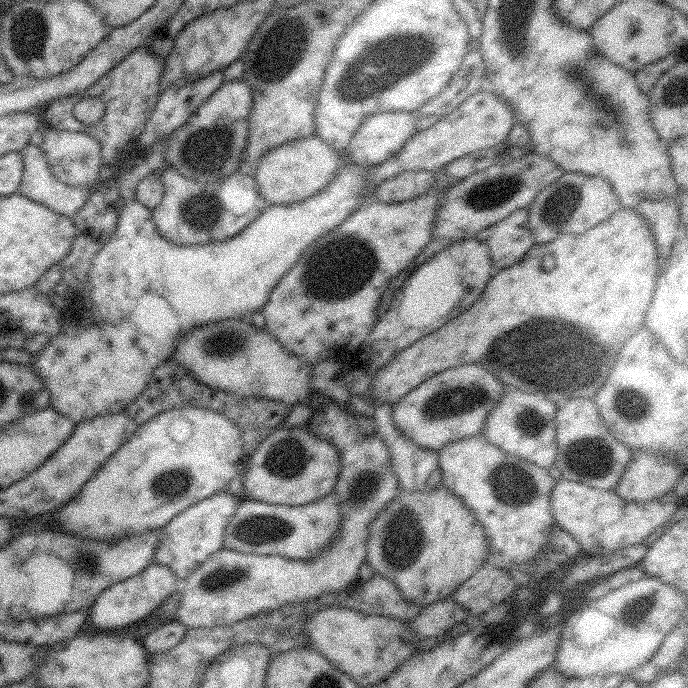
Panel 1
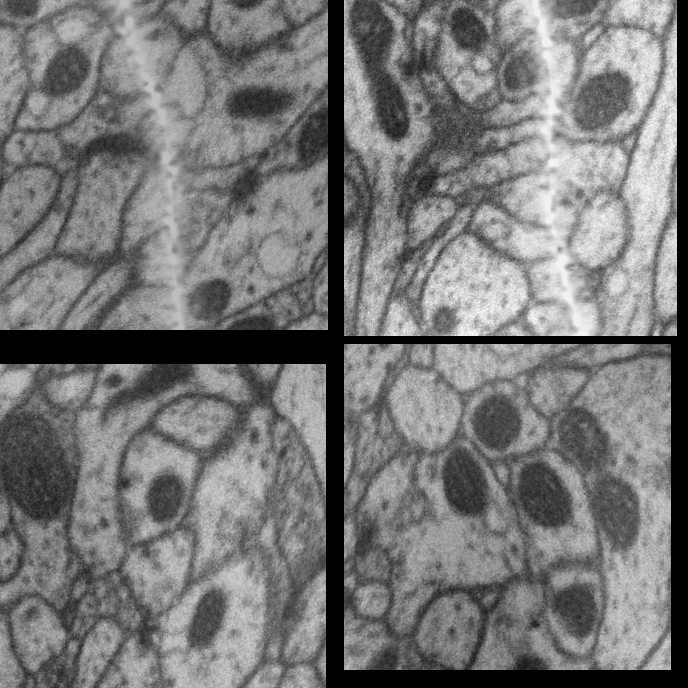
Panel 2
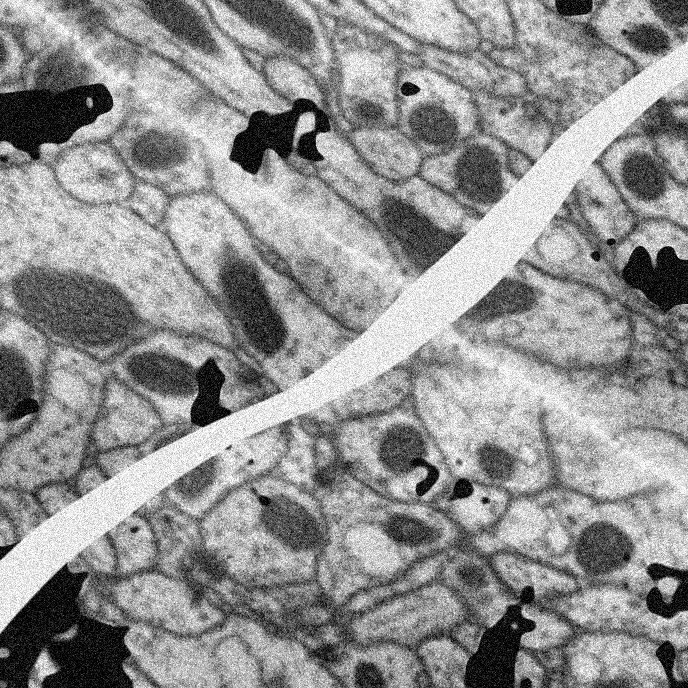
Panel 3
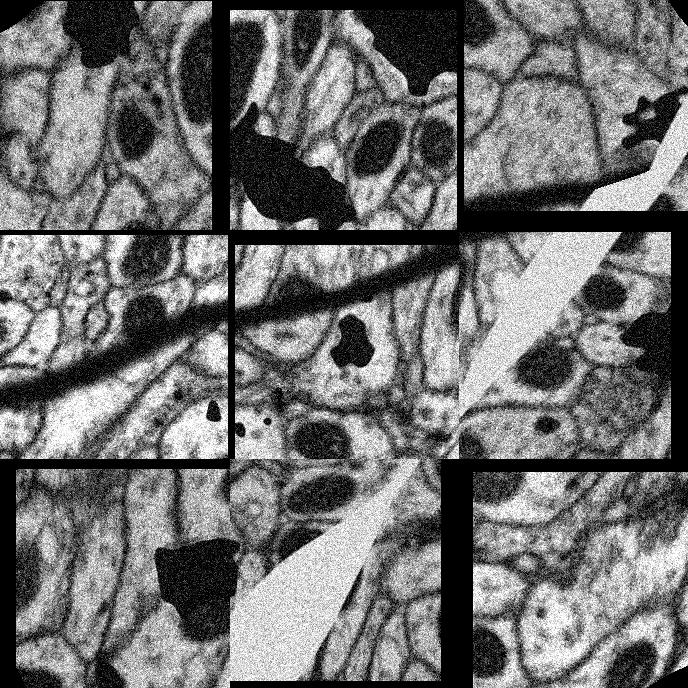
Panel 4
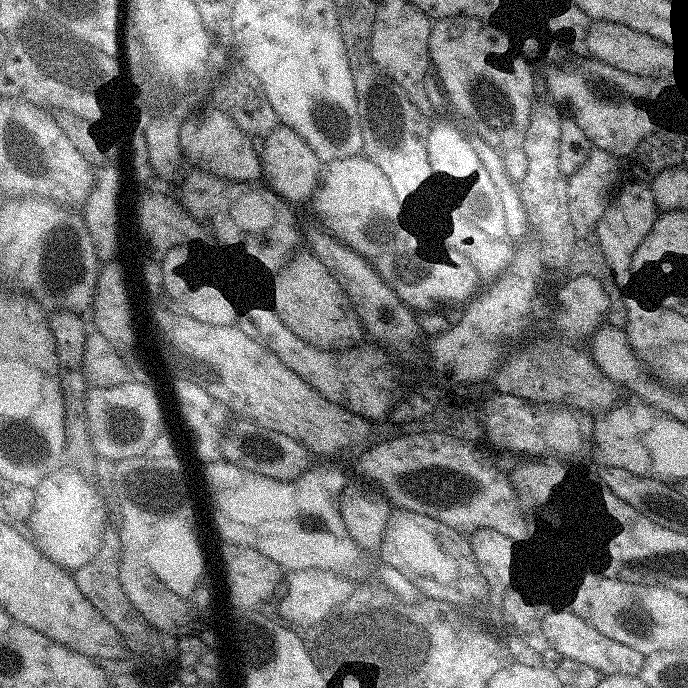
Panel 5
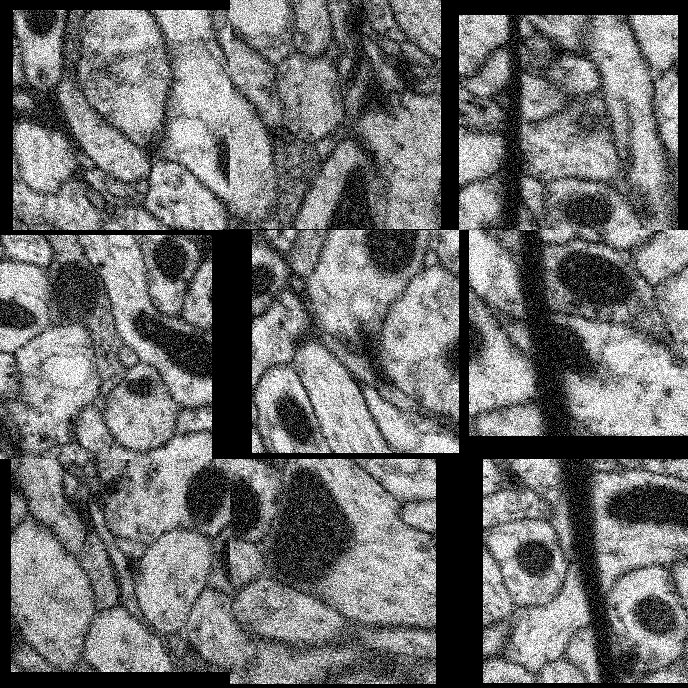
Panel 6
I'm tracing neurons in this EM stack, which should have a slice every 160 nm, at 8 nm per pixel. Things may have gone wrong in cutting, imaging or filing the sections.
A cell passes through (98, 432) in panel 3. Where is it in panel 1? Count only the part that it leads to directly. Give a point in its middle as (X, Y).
(524, 427)

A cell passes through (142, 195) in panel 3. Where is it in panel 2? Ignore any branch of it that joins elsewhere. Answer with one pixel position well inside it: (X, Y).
(102, 118)

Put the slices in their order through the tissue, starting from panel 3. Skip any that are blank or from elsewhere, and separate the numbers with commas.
3, 4, 1, 6, 2, 5

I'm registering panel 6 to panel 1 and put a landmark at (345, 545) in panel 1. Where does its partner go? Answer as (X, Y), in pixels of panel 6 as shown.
(155, 338)

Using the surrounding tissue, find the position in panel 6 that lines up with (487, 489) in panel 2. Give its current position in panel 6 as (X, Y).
(222, 496)

